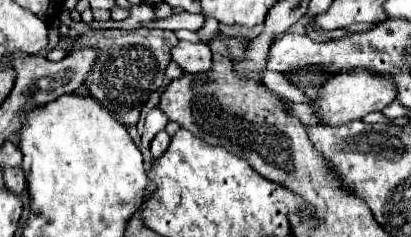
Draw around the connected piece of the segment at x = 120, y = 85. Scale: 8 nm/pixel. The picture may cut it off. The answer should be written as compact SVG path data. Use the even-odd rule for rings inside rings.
M96 30L78 36L76 42L68 42L68 50L74 46L94 46L102 50L96 66L86 78L86 88L106 110L110 110L124 126L136 124L142 106L148 96L164 82L164 70L170 62L170 50L178 44L174 32L166 30Z

